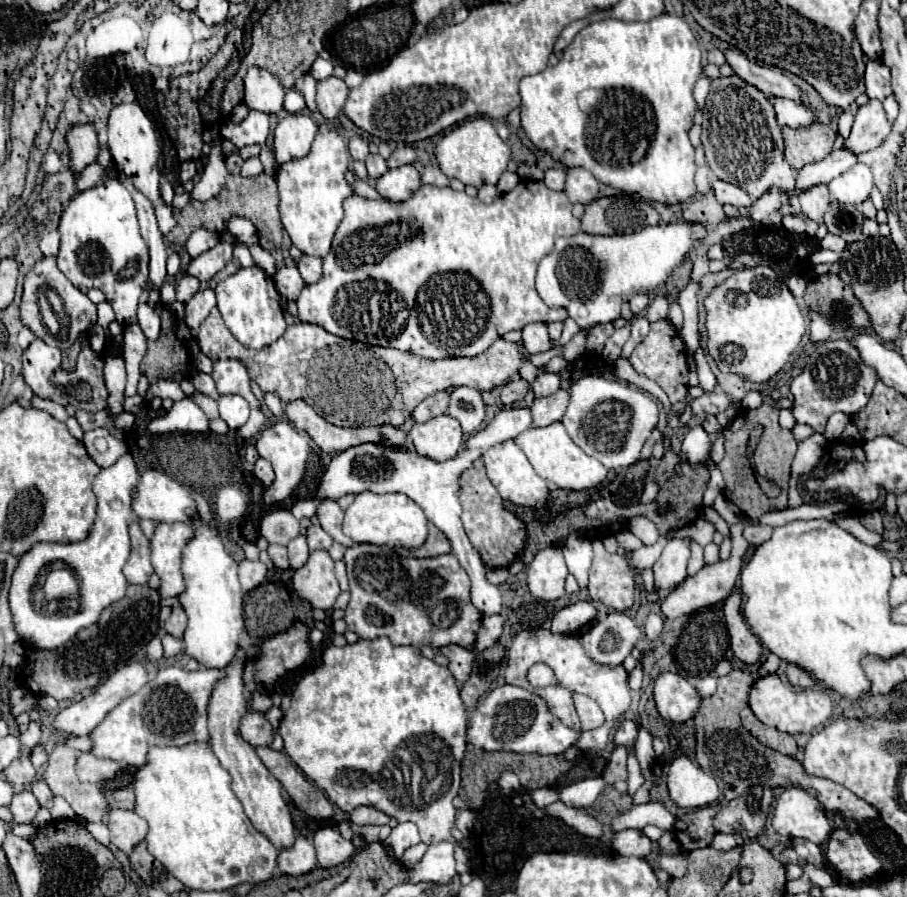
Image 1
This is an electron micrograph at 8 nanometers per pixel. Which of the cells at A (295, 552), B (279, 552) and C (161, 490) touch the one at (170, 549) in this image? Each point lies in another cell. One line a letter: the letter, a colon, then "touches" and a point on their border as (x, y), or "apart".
A: apart
B: apart
C: touches (173, 521)

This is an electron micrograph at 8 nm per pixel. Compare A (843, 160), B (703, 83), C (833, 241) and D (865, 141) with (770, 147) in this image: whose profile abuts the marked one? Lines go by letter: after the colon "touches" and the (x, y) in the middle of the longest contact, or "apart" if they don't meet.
A: touches (794, 184)
B: touches (707, 95)
C: apart
D: apart

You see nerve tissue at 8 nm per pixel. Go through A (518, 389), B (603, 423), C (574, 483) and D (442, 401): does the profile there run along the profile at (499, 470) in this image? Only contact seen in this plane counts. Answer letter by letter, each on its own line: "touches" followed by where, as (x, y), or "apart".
A: apart
B: apart
C: touches (531, 464)
D: apart

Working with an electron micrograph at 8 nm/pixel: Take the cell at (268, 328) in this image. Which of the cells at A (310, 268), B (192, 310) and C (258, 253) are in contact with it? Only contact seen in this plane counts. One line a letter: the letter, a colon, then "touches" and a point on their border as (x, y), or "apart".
A: apart
B: touches (215, 297)
C: touches (263, 270)

